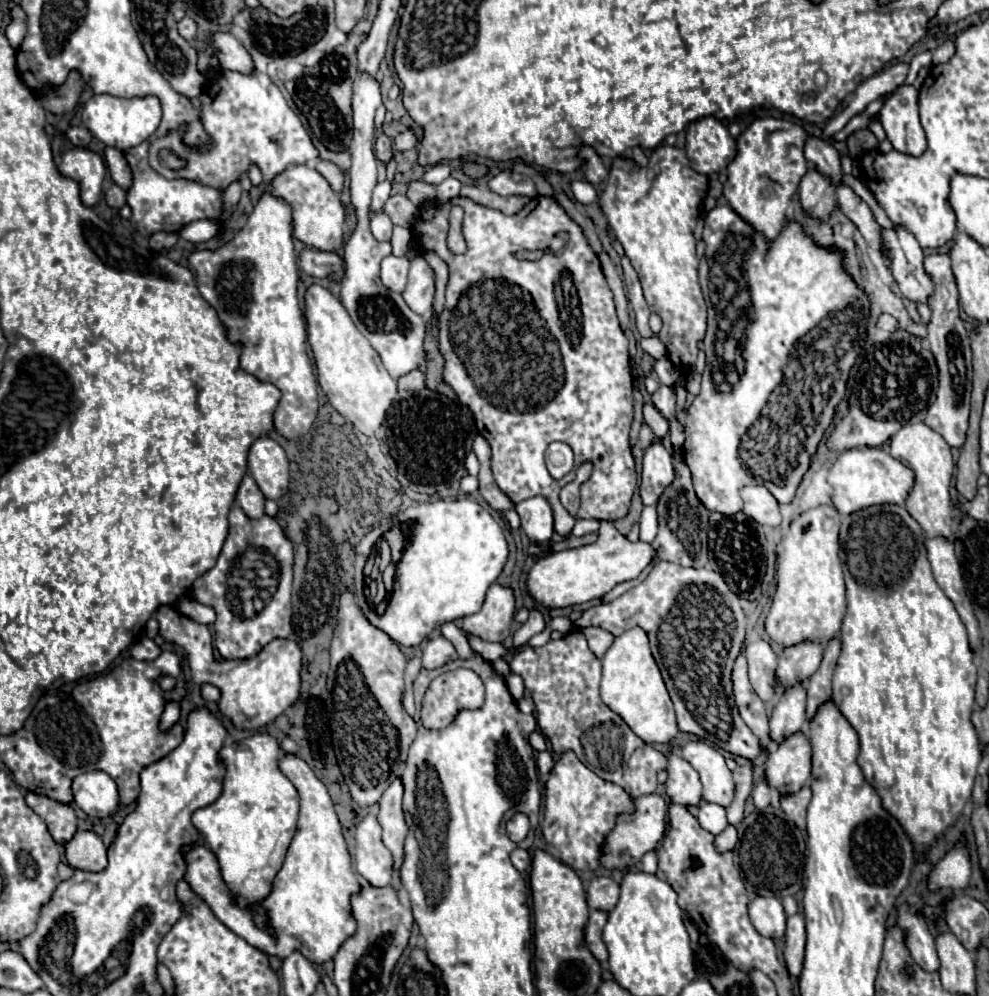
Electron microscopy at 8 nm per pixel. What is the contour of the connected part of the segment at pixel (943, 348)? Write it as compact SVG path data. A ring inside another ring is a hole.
M931 254L925 258L925 270L931 274L935 282L935 294L929 298L929 308L933 312L931 322L927 326L927 342L931 352L935 354L935 362L939 366L939 388L937 400L929 408L925 424L939 432L949 446L961 448L965 444L967 420L969 420L969 396L971 396L971 348L969 336L965 332L963 320L959 318L959 304L957 304L957 284L951 270L949 254Z

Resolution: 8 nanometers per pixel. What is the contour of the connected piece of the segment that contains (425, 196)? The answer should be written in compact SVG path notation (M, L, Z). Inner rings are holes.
M415 180L415 182L411 182L409 188L407 188L407 198L409 198L417 208L421 208L421 206L427 204L427 202L435 202L435 186Z

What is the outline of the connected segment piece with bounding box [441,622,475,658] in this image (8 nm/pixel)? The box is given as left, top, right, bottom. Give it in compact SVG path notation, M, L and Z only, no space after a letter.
M453 622L443 624L443 626L441 626L441 634L455 646L459 658L471 658L471 654L475 654L475 650L469 646L467 636L465 636Z

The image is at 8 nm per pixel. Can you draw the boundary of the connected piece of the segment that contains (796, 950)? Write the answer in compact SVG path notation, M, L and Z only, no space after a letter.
M801 912L787 918L787 940L785 940L785 964L791 976L799 976L803 968L805 952L805 916Z

